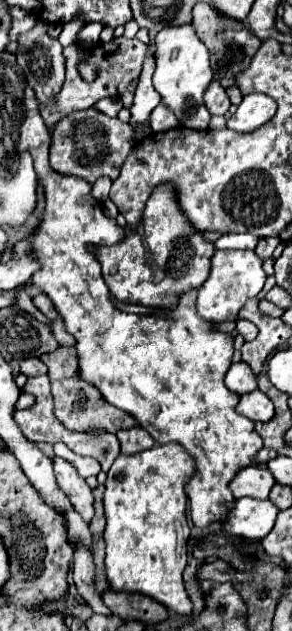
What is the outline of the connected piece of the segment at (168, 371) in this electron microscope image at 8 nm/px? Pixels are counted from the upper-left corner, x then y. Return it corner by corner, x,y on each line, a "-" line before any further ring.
30,87
24,89
24,107
26,117
20,125
20,135
16,143
16,153
28,151
34,157
36,173
40,177
40,183
44,185
46,193
46,213
44,221
40,225
40,231
32,235
34,249
30,251
36,255
36,259
42,263
42,269
32,277
32,283
40,287
54,303
62,319
66,321
66,331
76,337
76,349
80,355
80,375
84,381
96,385
100,393
104,393
104,399
130,413
140,427
144,427
156,443
166,441
178,441
196,461
196,475
188,483
188,497
190,497
190,515
192,523
196,527
208,527
210,523
220,523
228,519
228,511
234,505
234,495
230,491
230,481
240,469
256,465
256,453
264,447
262,437
256,433
254,423
242,415
236,413
238,399
236,393
230,393
224,385
224,375
232,363
232,335
220,333
214,329
214,323
204,321
196,311
196,291
184,293
178,307
172,311
162,311
170,315
172,319
160,315
134,315
134,313
122,313
112,307
108,295
108,287
102,279
100,261
96,261
96,255
88,251
88,243
92,245
114,245
124,239
124,229
116,223
116,219
110,219
102,213
102,205
92,197
90,183
80,181
78,177
60,177
50,165
48,165
48,145
50,145
50,133
40,117
36,95

